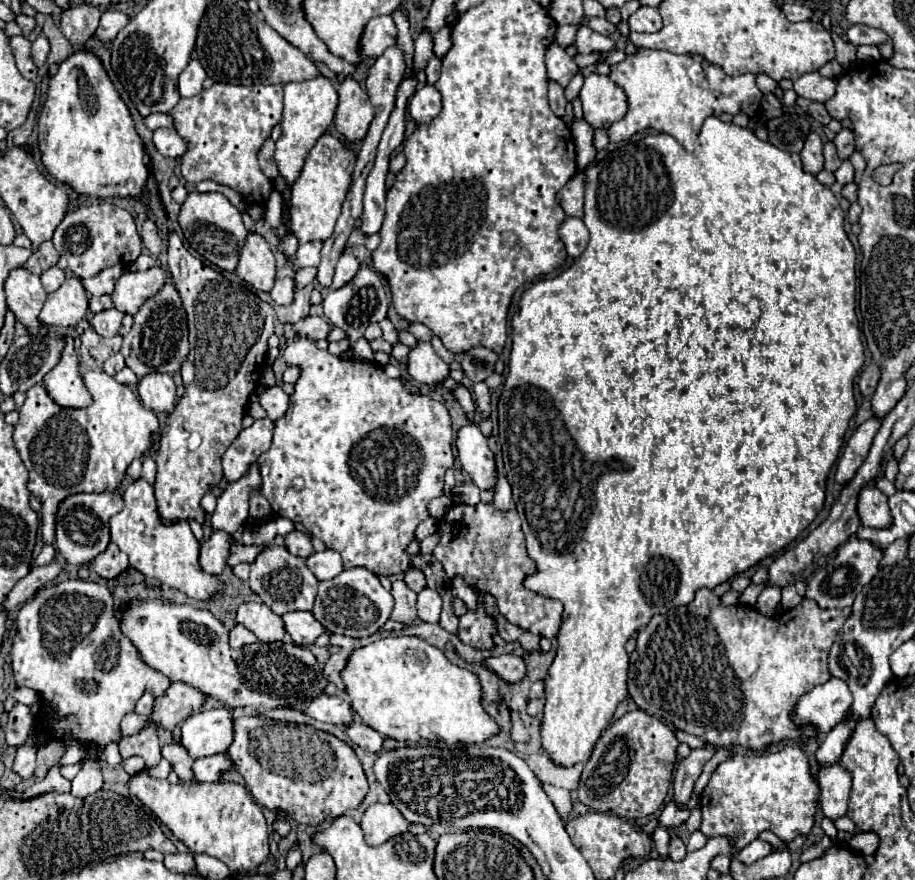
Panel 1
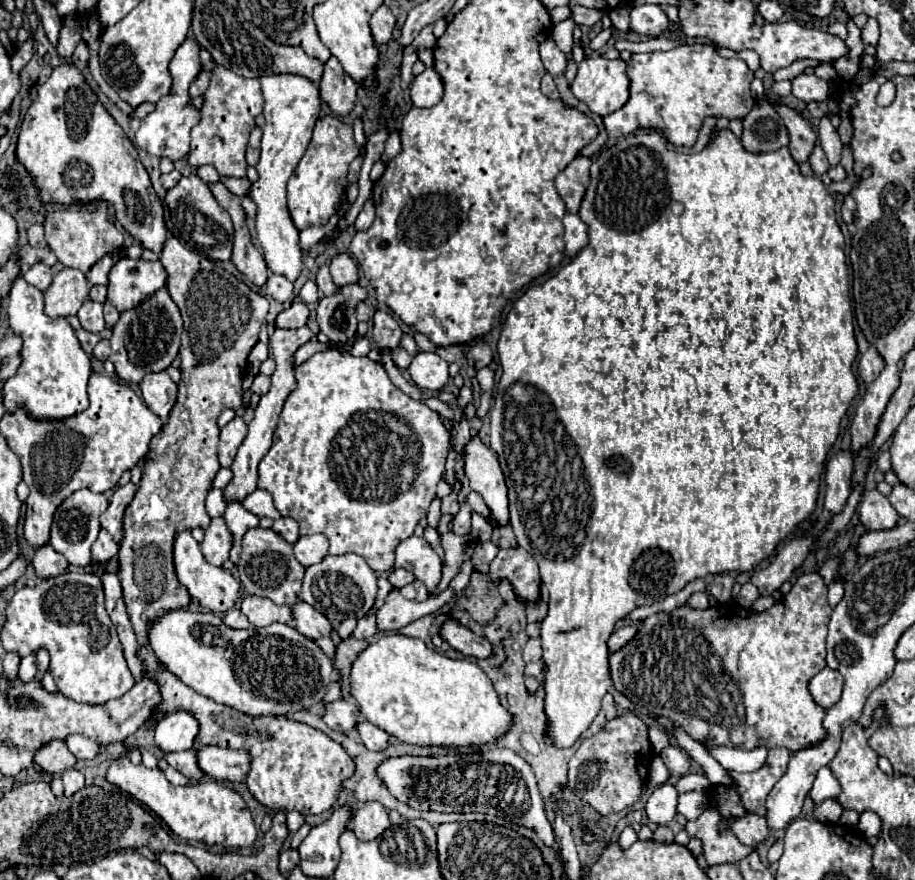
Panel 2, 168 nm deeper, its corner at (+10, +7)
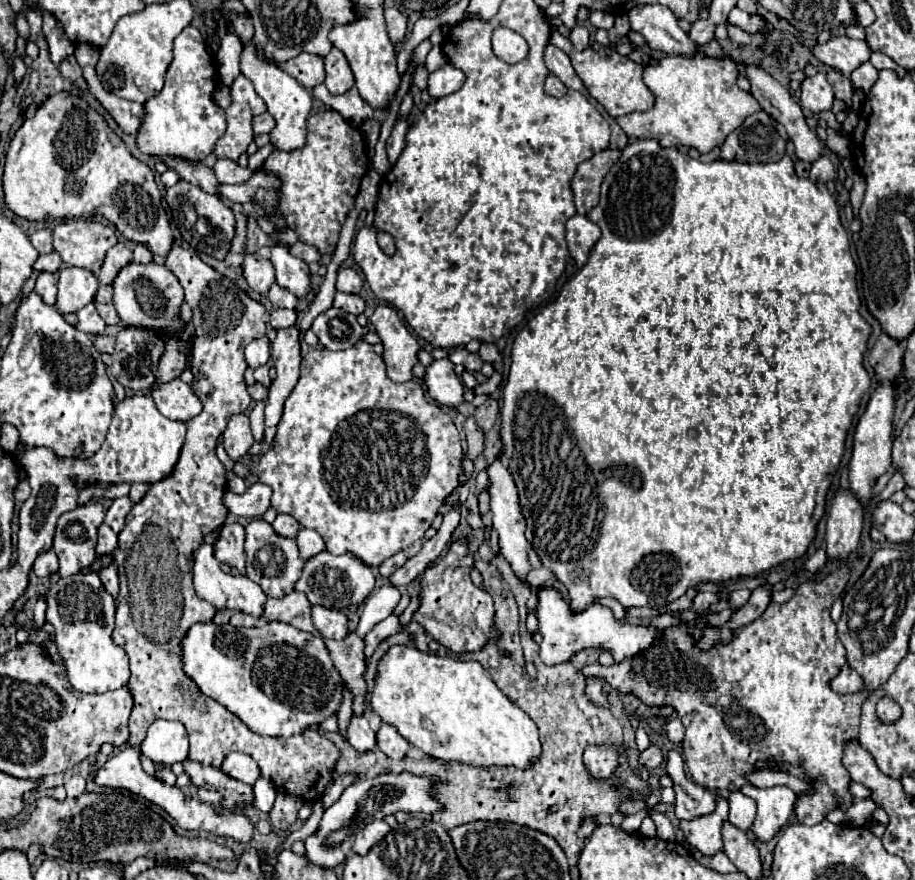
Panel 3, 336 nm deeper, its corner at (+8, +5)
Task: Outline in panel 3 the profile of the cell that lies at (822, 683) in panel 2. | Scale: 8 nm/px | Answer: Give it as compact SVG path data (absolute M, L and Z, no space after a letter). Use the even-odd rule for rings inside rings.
M843 667L831 681L829 687L839 693L839 695L849 695L849 693L857 693L861 689L861 679L855 671L851 671L851 667Z

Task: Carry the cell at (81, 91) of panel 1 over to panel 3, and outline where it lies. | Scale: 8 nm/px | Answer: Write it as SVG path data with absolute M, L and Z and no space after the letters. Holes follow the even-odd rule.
M59 91L43 101L31 119L19 127L9 143L5 155L3 175L7 207L29 221L63 219L63 217L91 217L95 213L109 219L119 233L135 243L145 245L153 255L167 255L173 245L173 233L167 213L161 207L161 195L153 179L153 171L135 159L121 137L109 129L107 121L79 95Z

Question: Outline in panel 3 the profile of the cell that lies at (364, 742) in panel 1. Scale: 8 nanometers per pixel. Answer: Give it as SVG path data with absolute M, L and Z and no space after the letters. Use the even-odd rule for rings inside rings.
M381 725L377 731L377 747L391 759L401 759L405 757L409 743L399 735L399 731L391 725Z

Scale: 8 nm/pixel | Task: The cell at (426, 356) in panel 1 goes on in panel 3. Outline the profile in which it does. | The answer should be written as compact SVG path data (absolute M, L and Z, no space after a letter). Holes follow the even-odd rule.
M449 359L433 361L423 377L427 393L441 405L457 407L463 403L463 383L453 371L453 363Z

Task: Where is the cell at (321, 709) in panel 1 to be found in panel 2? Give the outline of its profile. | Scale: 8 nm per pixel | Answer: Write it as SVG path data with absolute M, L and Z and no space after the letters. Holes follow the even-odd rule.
M337 699L335 703L325 707L325 715L323 721L327 723L329 729L339 731L339 733L349 733L355 729L359 719L359 707L355 701L345 701L345 699Z

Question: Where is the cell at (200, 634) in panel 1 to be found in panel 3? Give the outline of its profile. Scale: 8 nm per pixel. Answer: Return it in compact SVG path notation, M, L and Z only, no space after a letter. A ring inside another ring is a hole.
M269 621L263 627L237 629L217 623L195 623L181 639L183 671L195 681L203 695L215 699L231 713L235 713L251 731L259 735L289 737L305 727L321 725L325 717L335 713L341 703L343 679L335 671L327 645L313 633L299 631L289 623Z

